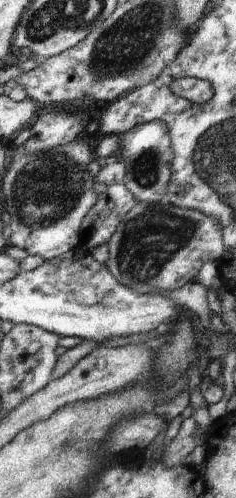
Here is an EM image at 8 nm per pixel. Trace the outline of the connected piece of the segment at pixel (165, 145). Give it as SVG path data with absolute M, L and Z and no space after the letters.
M162 119L150 121L130 129L122 135L120 154L127 166L126 186L139 201L167 203L165 199L172 178L172 145L168 128Z

